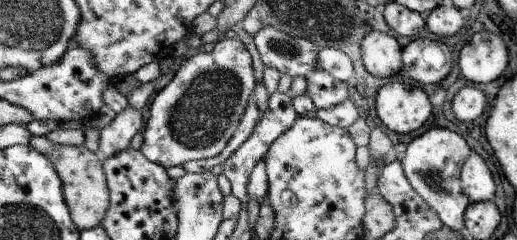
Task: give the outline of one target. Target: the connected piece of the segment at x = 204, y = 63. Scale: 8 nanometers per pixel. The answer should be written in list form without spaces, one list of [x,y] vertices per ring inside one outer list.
[[[223,36],[215,42],[211,52],[183,58],[173,80],[149,106],[140,152],[149,161],[164,167],[218,156],[239,128],[247,96],[256,90],[253,62],[241,39]]]

